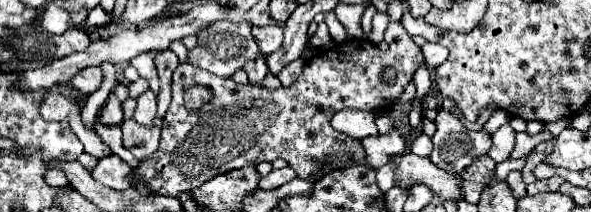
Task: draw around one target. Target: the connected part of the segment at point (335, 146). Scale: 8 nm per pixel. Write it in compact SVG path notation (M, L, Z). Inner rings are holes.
M400 21L389 23L384 41L390 45L386 53L366 39L348 39L332 45L308 59L288 89L266 89L250 83L238 85L232 79L216 77L190 63L180 63L172 75L172 103L164 115L160 147L150 161L142 161L140 169L136 169L136 183L138 175L142 175L152 193L178 195L220 173L262 161L284 159L300 179L318 175L332 155L350 155L354 165L366 165L366 151L360 141L334 131L330 125L332 115L344 107L370 113L388 111L424 61L422 49L412 41ZM386 65L398 73L394 85L380 81ZM192 85L214 89L214 103L204 105L198 113L190 113L184 107L184 91Z

